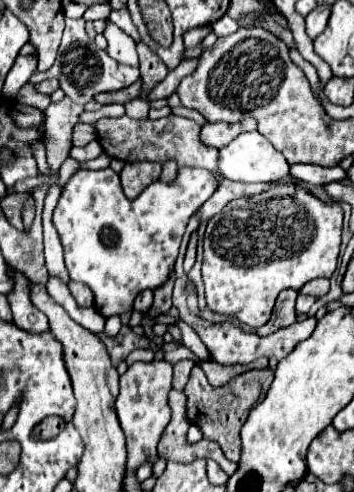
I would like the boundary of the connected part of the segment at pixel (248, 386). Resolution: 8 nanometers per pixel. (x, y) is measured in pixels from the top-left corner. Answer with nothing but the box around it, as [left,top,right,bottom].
[183,367,273,461]

